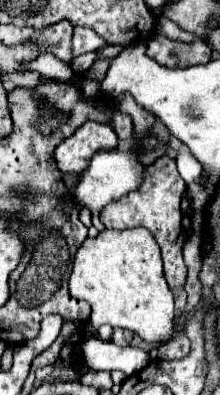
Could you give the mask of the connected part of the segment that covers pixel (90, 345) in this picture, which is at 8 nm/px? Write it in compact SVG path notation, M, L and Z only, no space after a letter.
M87 337L79 343L79 353L85 363L95 371L113 371L119 369L127 377L139 373L145 365L149 365L151 357L145 349L139 347L119 347L115 343L101 341L97 337Z

